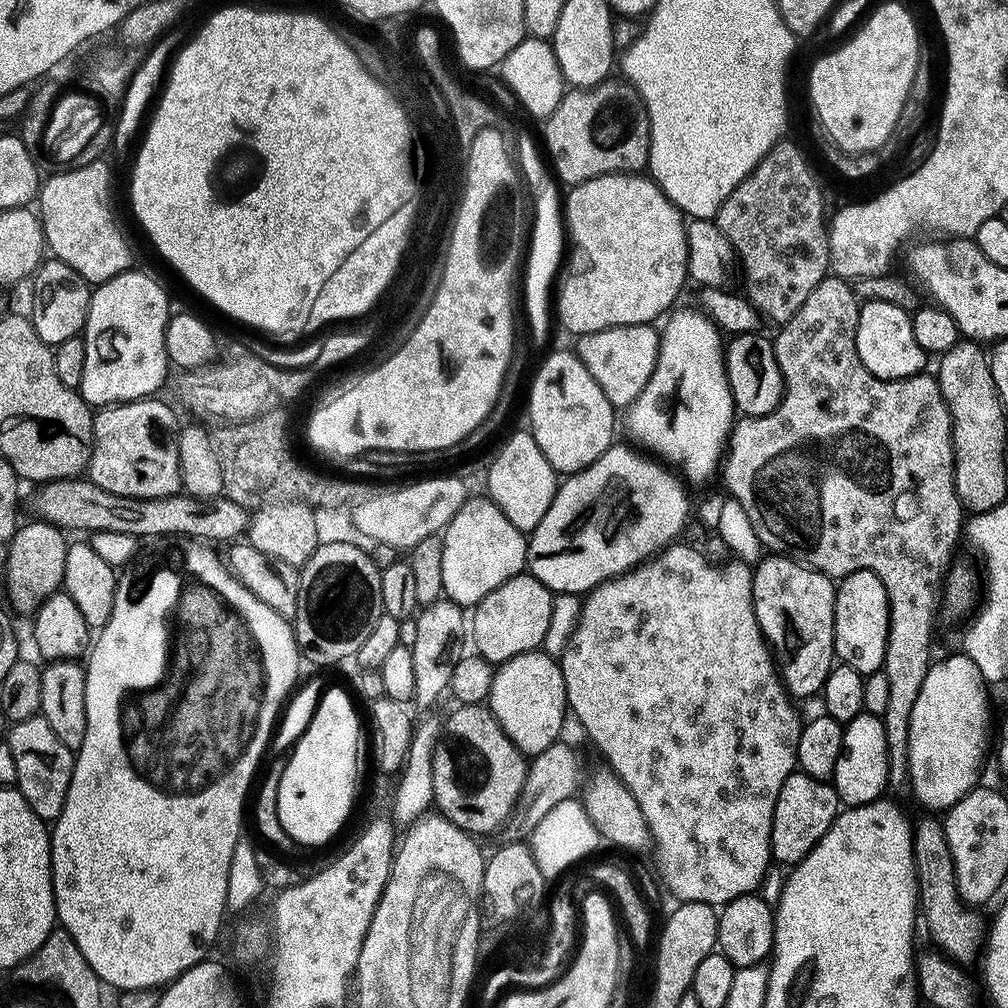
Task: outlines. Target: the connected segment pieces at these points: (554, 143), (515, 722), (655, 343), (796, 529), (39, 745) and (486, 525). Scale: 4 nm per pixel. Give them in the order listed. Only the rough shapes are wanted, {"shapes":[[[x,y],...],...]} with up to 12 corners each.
{"shapes":[[[623,78],[565,91],[542,144],[561,185],[640,174],[650,118]],[[543,650],[493,671],[486,701],[525,757],[561,739],[570,709]],[[652,324],[577,337],[574,351],[617,410],[649,381]],[[825,276],[722,476],[769,553],[888,595],[887,787],[966,524],[935,375]],[[39,714],[6,733],[15,787],[45,822],[62,814],[76,757]],[[492,499],[442,533],[444,596],[475,606],[521,575],[528,536]]]}

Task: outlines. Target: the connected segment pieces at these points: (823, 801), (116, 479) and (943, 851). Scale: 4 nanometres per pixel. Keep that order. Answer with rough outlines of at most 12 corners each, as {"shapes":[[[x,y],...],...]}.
{"shapes":[[[799,770],[774,802],[773,861],[806,858],[841,811],[829,781]],[[156,399],[93,415],[86,476],[143,500],[181,491],[176,416]],[[943,823],[912,830],[918,908],[935,947],[969,966],[986,920],[964,903]]]}

